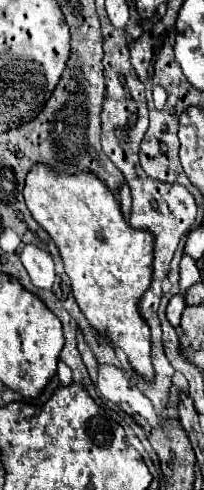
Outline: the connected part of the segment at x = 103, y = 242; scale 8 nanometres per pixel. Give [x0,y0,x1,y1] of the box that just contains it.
[23,165,153,377]

